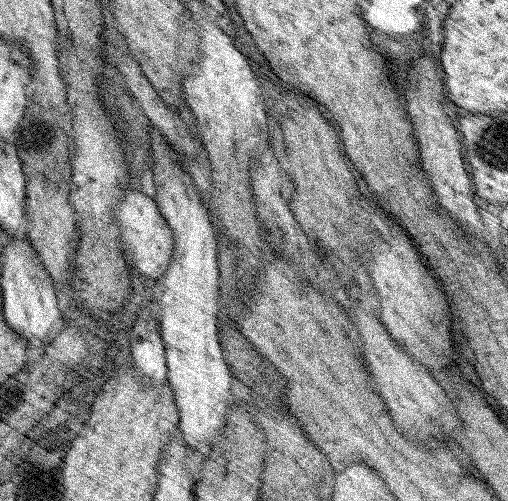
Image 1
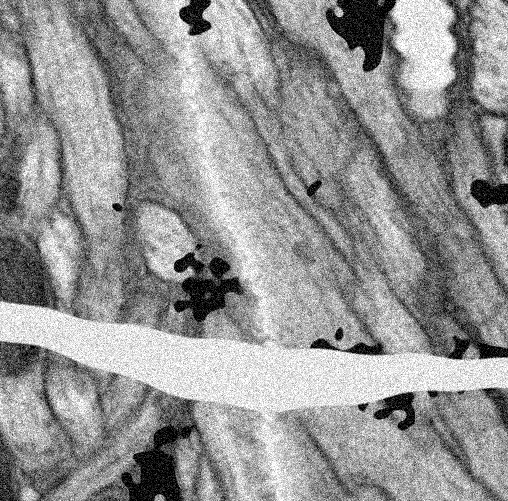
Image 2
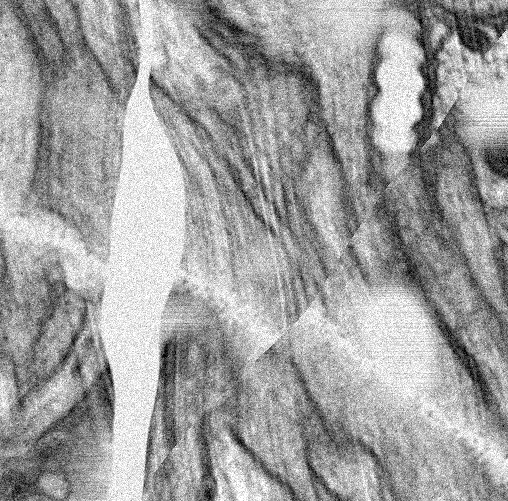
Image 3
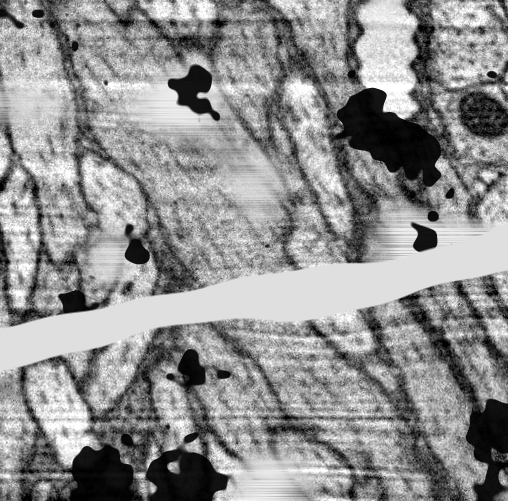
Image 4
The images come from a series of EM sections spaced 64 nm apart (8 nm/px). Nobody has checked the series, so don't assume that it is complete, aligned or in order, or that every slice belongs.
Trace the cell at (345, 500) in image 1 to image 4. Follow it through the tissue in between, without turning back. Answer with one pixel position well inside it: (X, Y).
(324, 479)

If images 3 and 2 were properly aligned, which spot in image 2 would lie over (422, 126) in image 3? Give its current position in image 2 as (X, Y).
(457, 86)

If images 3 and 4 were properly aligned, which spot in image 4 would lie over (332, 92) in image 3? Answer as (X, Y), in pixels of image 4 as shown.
(307, 35)

